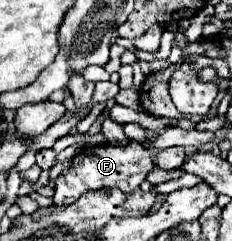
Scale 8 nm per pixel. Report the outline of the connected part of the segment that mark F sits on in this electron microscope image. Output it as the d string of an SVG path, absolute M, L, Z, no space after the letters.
M129 141L123 147L111 145L111 143L105 143L105 145L97 145L95 147L83 147L81 153L77 153L71 159L71 167L57 177L53 201L59 207L71 205L83 193L87 193L91 189L101 189L101 187L117 187L117 189L129 193L129 191L139 189L141 181L145 181L145 177L147 177L147 173L151 169L153 169L153 159L151 159L149 149L141 147L135 141Z

